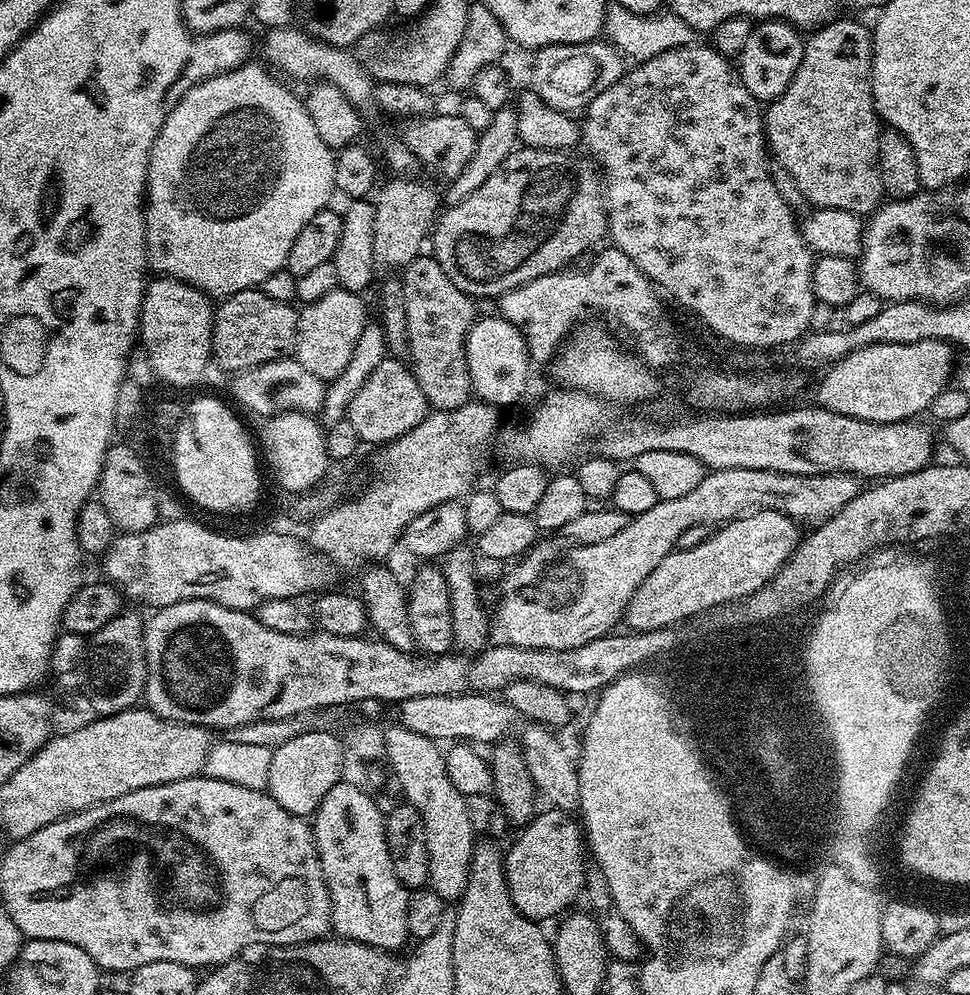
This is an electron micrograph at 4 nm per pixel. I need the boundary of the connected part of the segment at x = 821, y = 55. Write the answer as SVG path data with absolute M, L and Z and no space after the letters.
M837 18L815 29L805 39L802 62L790 86L786 86L784 93L771 101L764 112L764 135L775 163L794 177L798 190L802 190L809 205L850 210L861 218L880 207L885 199L878 162L882 121L876 115L876 103L872 97L872 34L869 25Z

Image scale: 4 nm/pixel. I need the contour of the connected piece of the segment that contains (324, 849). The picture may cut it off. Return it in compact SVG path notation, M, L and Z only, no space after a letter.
M339 782L329 790L320 805L316 807L312 835L316 837L322 874L332 899L331 931L337 937L365 944L380 952L396 954L396 951L410 940L406 926L406 902L409 889L405 888L402 882L398 882L398 874L394 874L394 862L390 858L390 850L386 842L384 818L385 813L382 808L380 812L379 806L372 801L370 793L363 792L356 784Z

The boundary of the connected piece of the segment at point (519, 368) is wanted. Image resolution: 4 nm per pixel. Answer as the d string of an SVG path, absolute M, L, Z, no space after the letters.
M493 314L479 317L467 336L467 366L470 370L473 393L495 408L516 403L526 392L531 356L525 338L513 323Z

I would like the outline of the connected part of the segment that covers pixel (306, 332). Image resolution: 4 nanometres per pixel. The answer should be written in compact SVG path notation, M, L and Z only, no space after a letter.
M338 287L318 298L318 302L310 302L299 309L294 358L306 366L310 374L318 374L318 378L327 382L346 370L346 362L350 362L350 353L354 346L358 346L358 338L366 323L364 304L360 300L363 299L357 293L345 292Z

